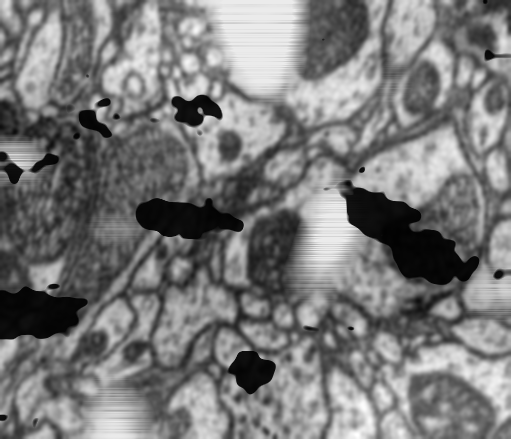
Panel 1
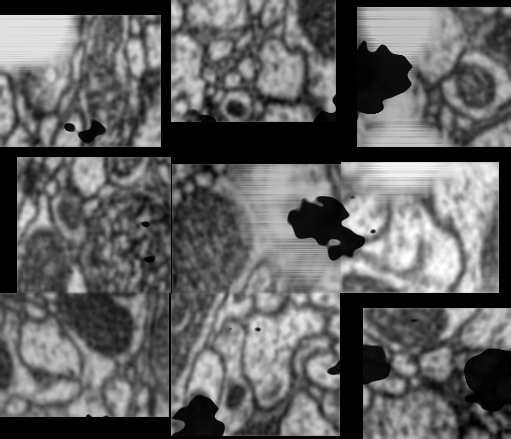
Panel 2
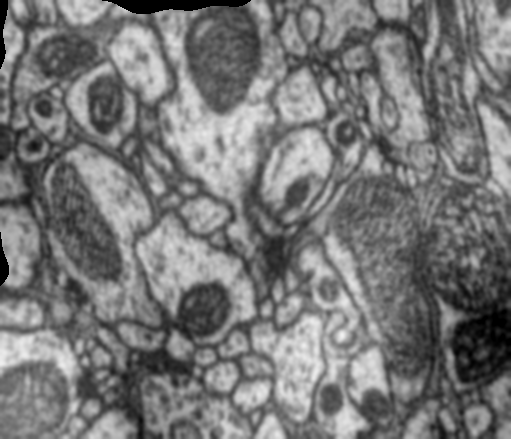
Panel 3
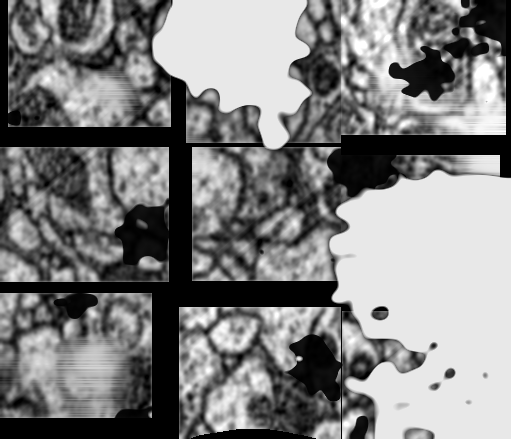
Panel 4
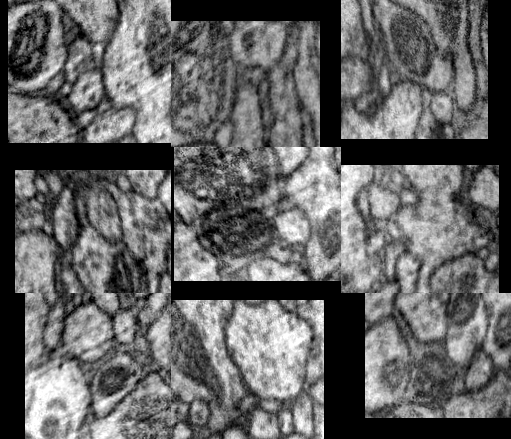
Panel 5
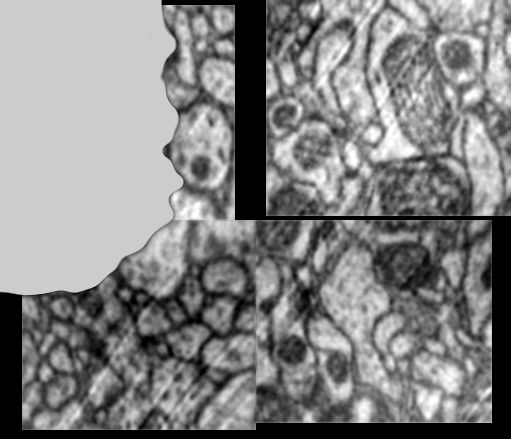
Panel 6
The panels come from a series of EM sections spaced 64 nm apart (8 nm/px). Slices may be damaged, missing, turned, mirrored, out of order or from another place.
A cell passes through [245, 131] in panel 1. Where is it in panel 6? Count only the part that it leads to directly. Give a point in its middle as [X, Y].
[201, 138]

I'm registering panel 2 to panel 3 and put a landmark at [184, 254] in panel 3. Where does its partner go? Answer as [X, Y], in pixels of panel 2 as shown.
[397, 257]

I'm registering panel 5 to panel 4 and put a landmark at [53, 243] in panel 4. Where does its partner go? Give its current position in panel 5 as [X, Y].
[175, 414]

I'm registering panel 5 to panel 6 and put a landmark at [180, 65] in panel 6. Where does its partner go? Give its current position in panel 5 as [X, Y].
[51, 315]

